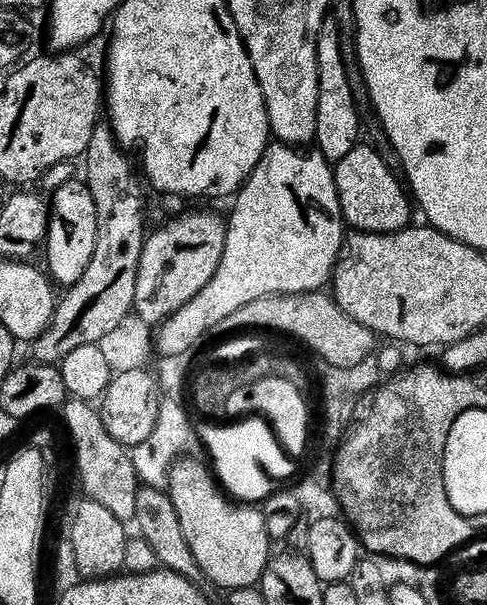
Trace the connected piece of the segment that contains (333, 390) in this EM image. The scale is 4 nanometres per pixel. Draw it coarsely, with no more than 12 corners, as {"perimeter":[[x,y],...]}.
{"perimeter":[[377,358],[322,377],[323,449],[295,489],[312,524],[339,518],[334,454],[357,400],[381,384]]}

